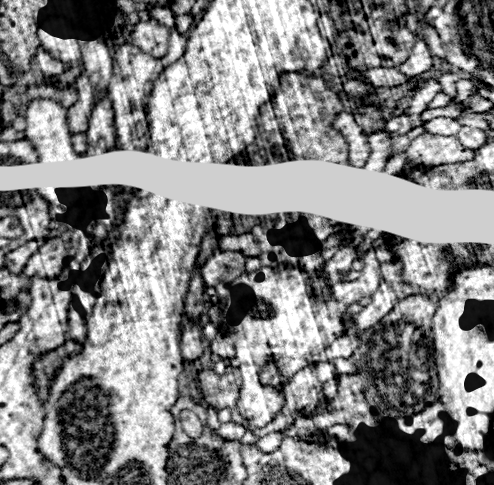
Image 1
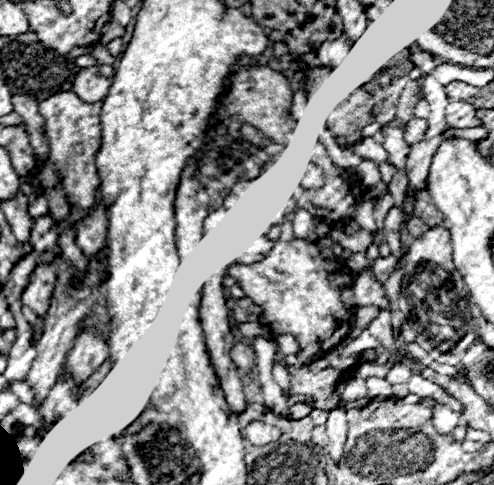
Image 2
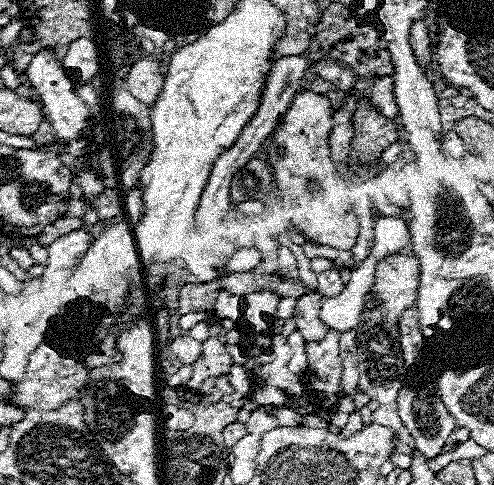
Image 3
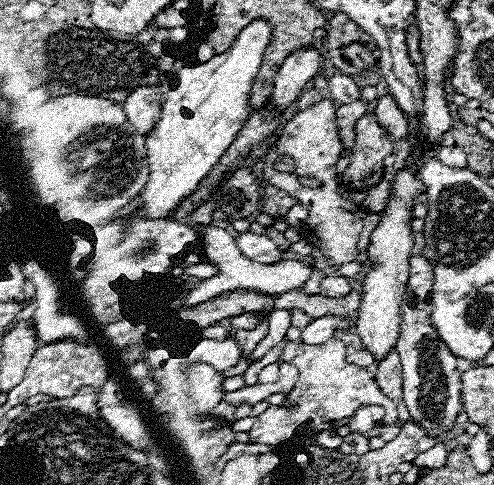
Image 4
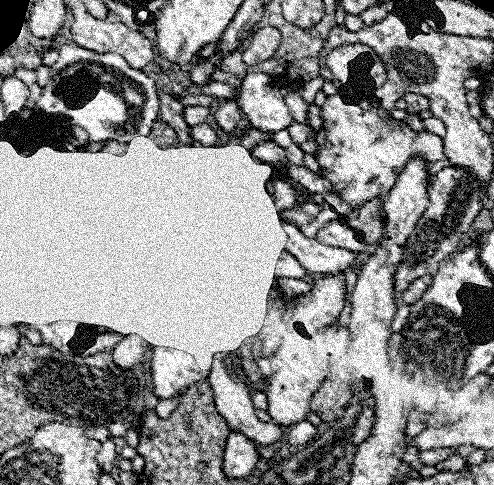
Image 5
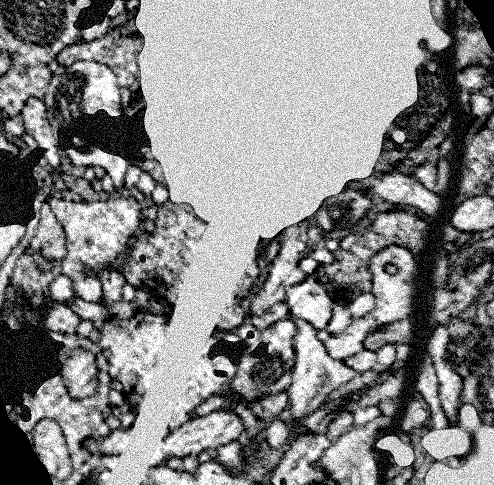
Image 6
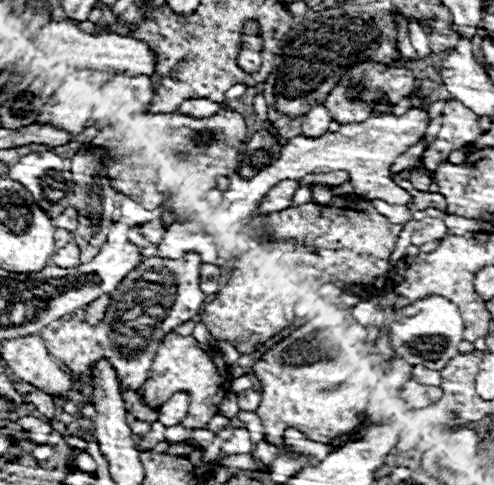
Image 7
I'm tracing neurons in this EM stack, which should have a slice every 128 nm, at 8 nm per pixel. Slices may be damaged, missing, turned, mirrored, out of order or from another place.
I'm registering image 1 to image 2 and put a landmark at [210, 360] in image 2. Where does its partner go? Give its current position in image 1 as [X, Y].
[165, 347]

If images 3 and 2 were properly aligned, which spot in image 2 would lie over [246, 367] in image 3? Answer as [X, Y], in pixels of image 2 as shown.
[316, 369]

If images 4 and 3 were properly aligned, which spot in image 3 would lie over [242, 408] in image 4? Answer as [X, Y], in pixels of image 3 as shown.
[246, 392]

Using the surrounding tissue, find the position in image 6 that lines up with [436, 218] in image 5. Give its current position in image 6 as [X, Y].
[255, 447]

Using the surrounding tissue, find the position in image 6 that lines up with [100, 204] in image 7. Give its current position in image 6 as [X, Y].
[389, 373]

